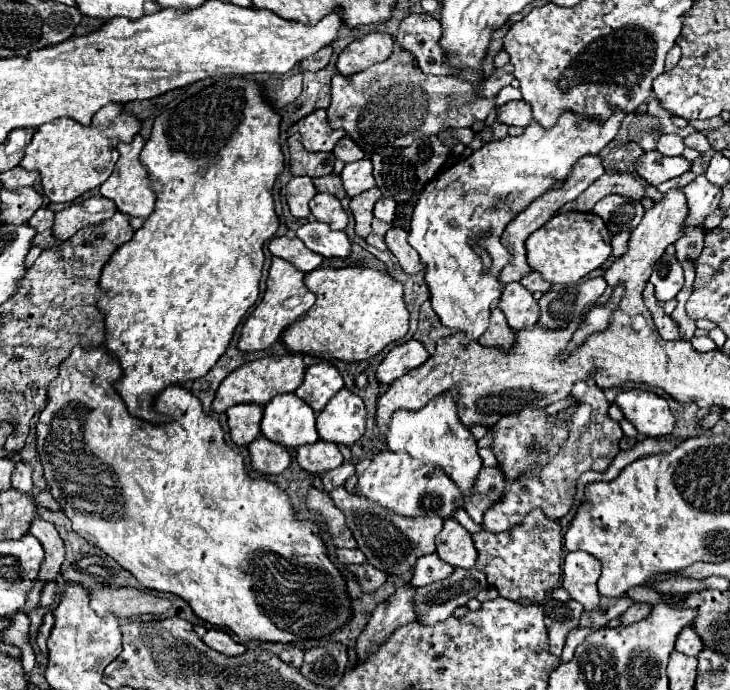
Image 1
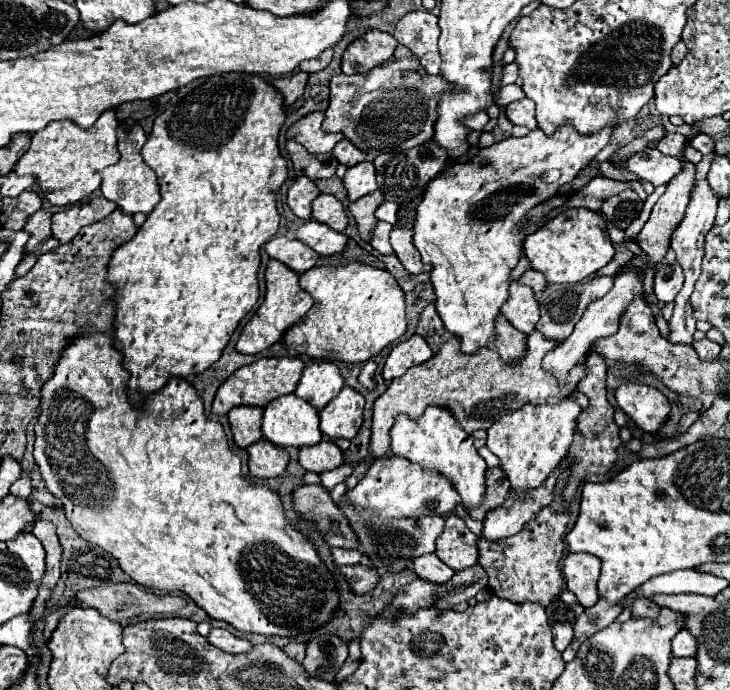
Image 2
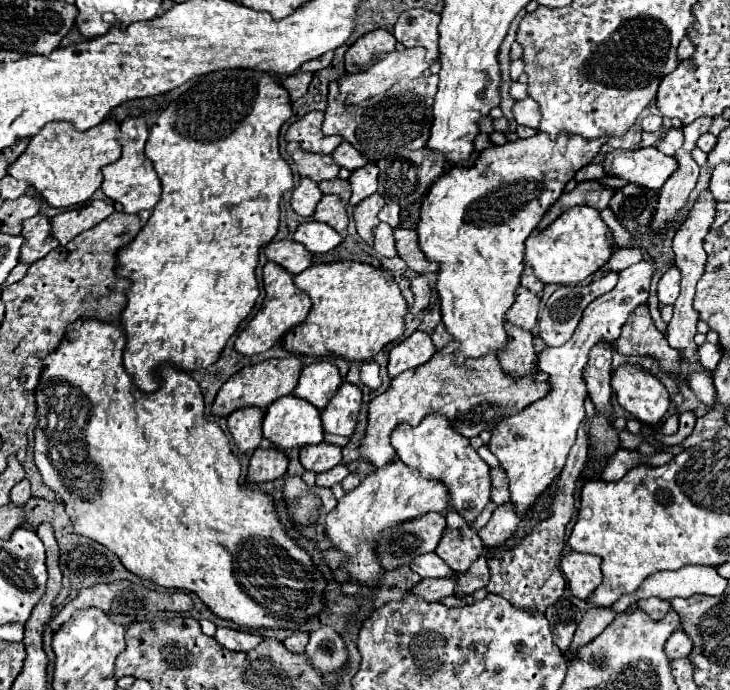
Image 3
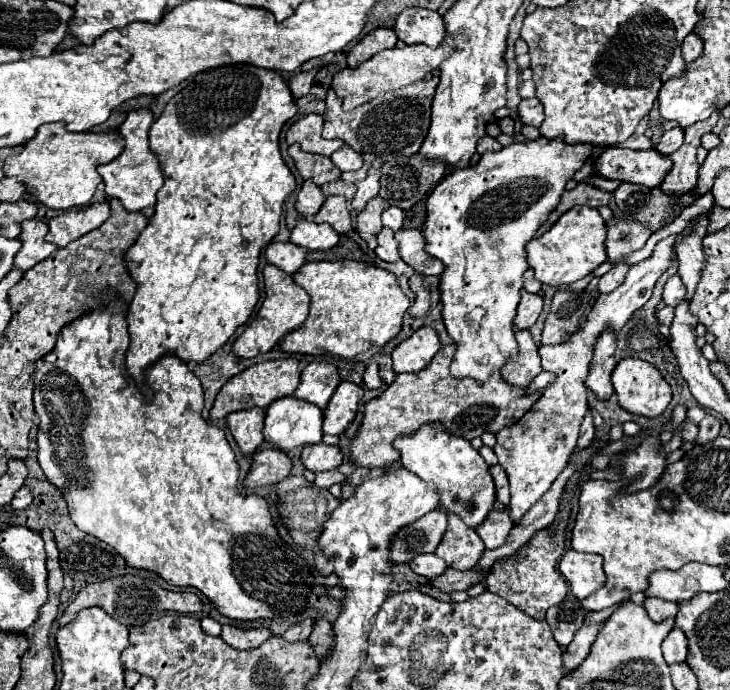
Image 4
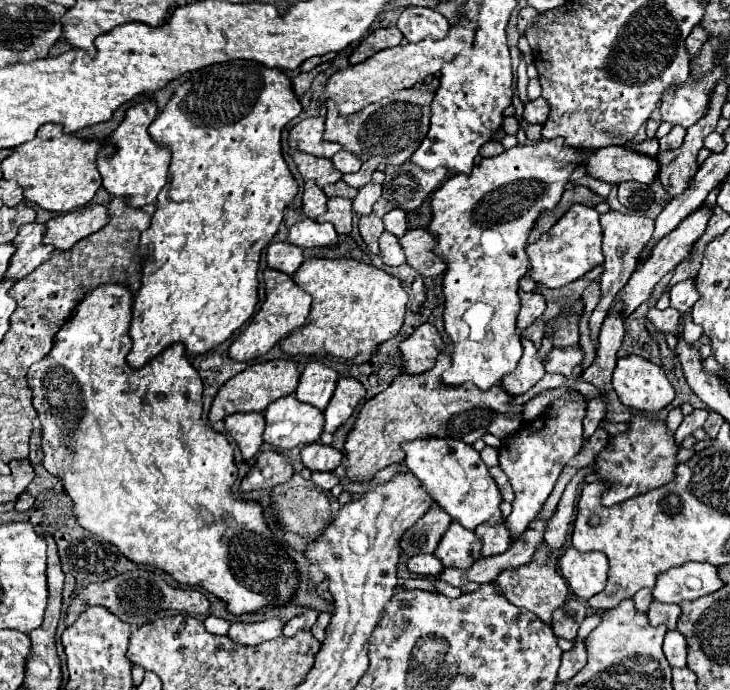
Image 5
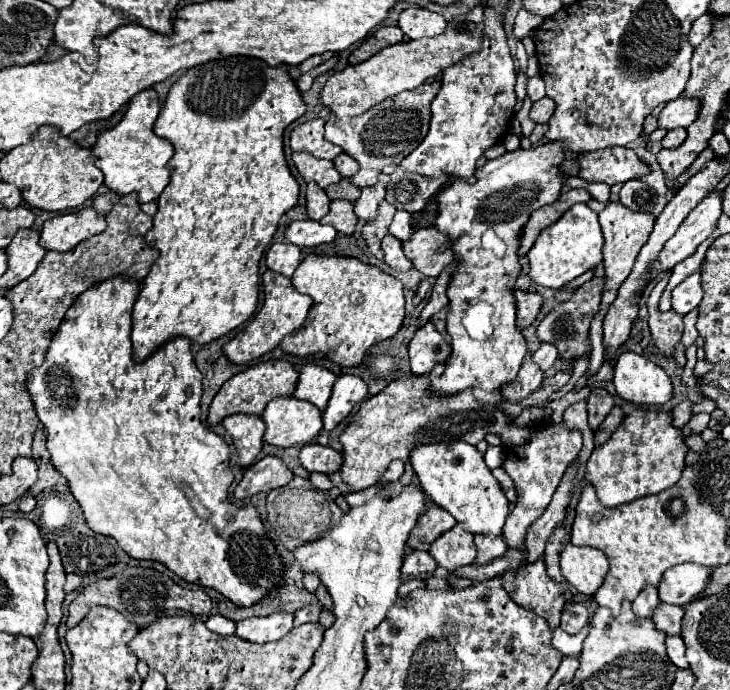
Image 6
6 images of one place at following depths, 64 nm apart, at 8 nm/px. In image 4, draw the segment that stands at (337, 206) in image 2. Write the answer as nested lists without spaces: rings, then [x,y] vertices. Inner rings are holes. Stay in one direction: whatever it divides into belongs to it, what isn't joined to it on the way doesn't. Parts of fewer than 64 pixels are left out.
[[[328,196],[314,216],[316,222],[330,224],[338,234],[346,234],[350,230],[350,210],[346,206],[344,196]]]

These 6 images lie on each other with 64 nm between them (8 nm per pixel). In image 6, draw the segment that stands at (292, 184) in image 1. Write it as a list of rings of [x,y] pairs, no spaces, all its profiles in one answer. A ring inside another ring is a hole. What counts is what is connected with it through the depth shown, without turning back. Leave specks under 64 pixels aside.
[[[308,182],[308,190],[306,190],[306,212],[310,220],[320,220],[322,216],[328,214],[328,206],[330,200],[326,196],[326,192],[322,188],[318,188],[316,184]]]

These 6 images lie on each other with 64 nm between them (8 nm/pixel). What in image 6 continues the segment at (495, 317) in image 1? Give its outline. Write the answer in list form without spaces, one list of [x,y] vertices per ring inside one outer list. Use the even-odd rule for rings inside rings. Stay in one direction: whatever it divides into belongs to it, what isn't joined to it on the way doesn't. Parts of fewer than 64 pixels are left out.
[[[528,350],[528,354],[522,360],[522,366],[518,370],[518,376],[504,384],[500,388],[504,400],[524,400],[530,392],[534,392],[544,380],[544,372],[538,368],[538,364],[532,360],[532,352]]]

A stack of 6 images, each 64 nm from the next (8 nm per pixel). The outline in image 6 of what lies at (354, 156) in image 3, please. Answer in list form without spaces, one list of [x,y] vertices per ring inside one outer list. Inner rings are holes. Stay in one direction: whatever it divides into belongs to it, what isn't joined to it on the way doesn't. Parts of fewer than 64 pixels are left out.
[[[342,152],[342,154],[338,154],[336,158],[334,158],[334,166],[336,166],[336,170],[344,176],[344,178],[348,178],[348,176],[354,176],[356,172],[358,172],[358,162],[352,158],[352,156],[348,156],[346,152]]]

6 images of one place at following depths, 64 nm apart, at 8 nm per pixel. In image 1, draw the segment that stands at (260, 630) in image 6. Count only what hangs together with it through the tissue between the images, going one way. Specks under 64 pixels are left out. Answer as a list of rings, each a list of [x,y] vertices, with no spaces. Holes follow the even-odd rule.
[[[208,630],[204,636],[202,636],[202,642],[208,646],[208,648],[212,648],[212,650],[216,650],[216,652],[220,652],[220,654],[226,654],[226,656],[240,656],[246,648],[242,646],[242,644],[238,644],[238,642],[234,642],[226,632],[222,632],[222,630]]]

